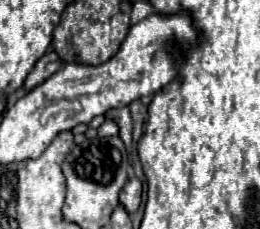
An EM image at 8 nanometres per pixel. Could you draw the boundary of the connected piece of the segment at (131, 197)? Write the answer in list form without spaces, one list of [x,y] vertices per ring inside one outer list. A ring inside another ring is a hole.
[[[130,178],[120,192],[120,202],[128,212],[136,212],[142,200],[142,184],[138,178]]]

